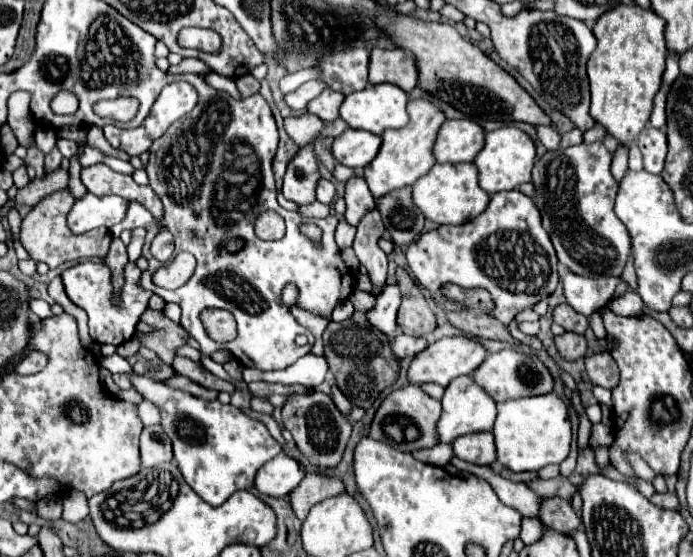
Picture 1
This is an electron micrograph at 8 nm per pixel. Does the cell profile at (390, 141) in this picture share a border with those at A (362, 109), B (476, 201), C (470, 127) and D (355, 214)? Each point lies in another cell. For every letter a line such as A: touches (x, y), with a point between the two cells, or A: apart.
A: touches (402, 126)
B: touches (423, 175)
C: touches (435, 141)
D: touches (367, 185)

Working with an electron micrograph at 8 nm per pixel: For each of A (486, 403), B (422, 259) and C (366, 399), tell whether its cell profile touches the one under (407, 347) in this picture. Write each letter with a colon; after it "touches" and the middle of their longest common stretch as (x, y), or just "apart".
A: apart
B: apart
C: touches (393, 353)

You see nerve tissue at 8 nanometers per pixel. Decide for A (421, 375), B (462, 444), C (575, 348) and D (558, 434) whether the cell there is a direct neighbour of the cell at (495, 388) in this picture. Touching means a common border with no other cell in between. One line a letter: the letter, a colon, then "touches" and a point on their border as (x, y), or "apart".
A: touches (479, 365)
B: apart
C: apart
D: touches (523, 397)

